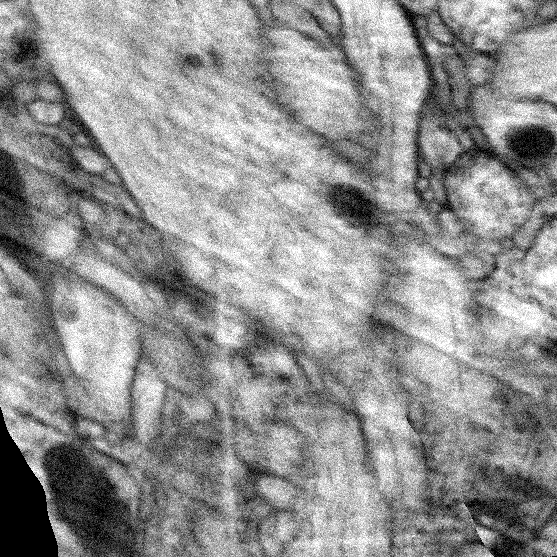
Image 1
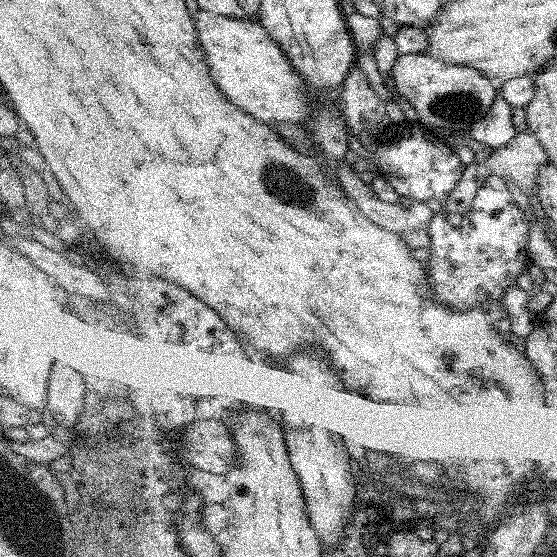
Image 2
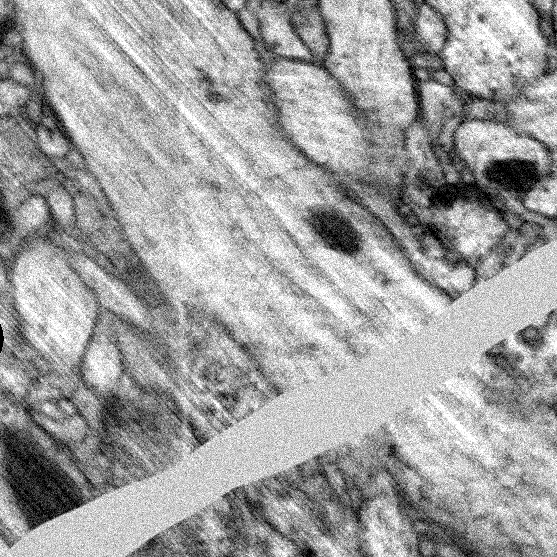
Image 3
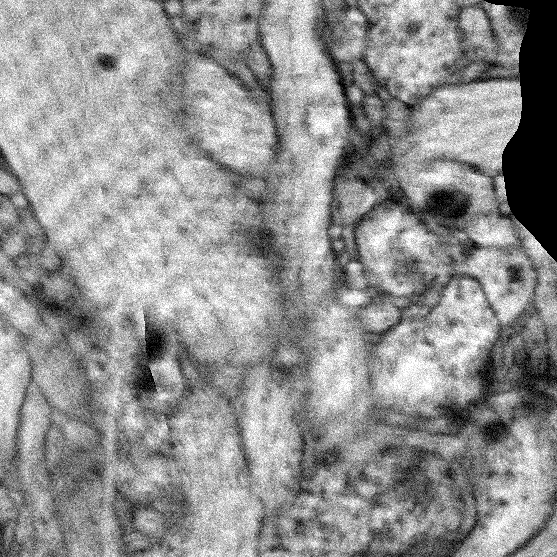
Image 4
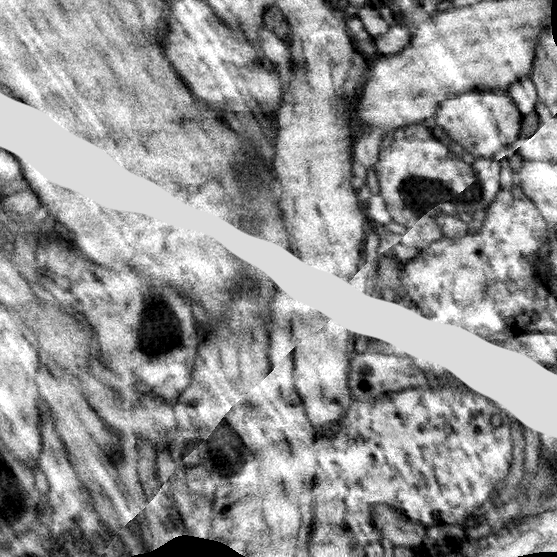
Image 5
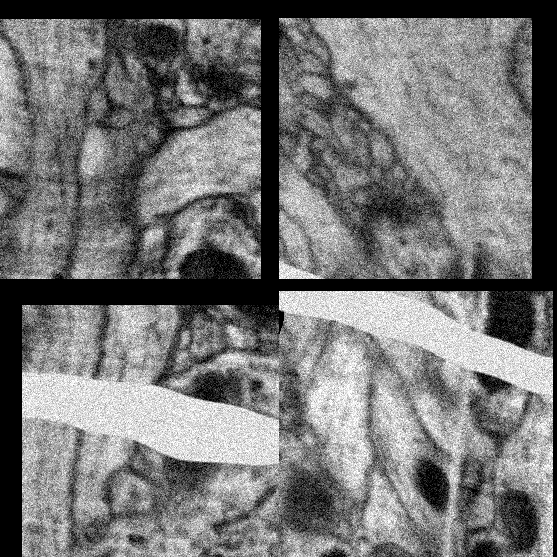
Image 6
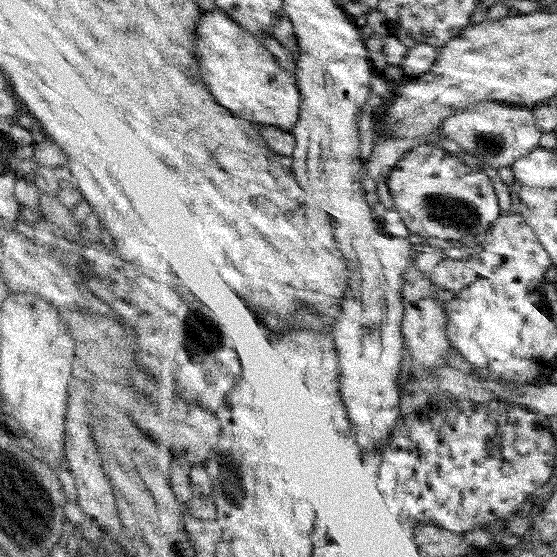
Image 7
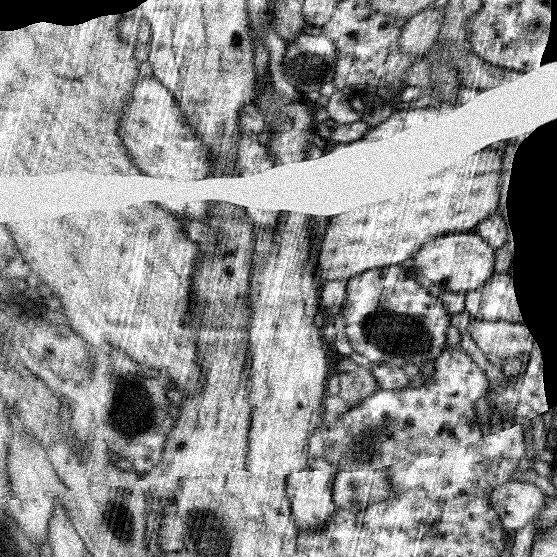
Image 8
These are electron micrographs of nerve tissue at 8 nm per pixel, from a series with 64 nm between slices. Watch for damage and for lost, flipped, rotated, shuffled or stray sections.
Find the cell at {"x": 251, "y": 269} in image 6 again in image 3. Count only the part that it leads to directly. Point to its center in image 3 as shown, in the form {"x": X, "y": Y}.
{"x": 465, "y": 221}

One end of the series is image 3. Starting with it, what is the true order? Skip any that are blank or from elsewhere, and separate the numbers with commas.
3, 2, 1, 4, 7, 5, 8, 6

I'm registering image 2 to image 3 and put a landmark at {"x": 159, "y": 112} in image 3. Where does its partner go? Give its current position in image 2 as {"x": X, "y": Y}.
{"x": 106, "y": 79}

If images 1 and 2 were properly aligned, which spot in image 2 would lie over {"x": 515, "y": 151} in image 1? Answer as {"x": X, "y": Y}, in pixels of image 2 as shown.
{"x": 444, "y": 119}

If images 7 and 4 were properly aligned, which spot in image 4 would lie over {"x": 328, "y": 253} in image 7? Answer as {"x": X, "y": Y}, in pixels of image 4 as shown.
{"x": 255, "y": 285}

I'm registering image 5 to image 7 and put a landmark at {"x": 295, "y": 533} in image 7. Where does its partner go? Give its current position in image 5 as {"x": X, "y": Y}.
{"x": 299, "y": 489}

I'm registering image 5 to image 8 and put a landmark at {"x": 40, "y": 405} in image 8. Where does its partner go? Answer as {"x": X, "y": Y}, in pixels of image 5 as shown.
{"x": 63, "y": 330}

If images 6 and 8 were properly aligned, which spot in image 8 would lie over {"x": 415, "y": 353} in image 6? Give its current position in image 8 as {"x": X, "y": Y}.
{"x": 45, "y": 406}

